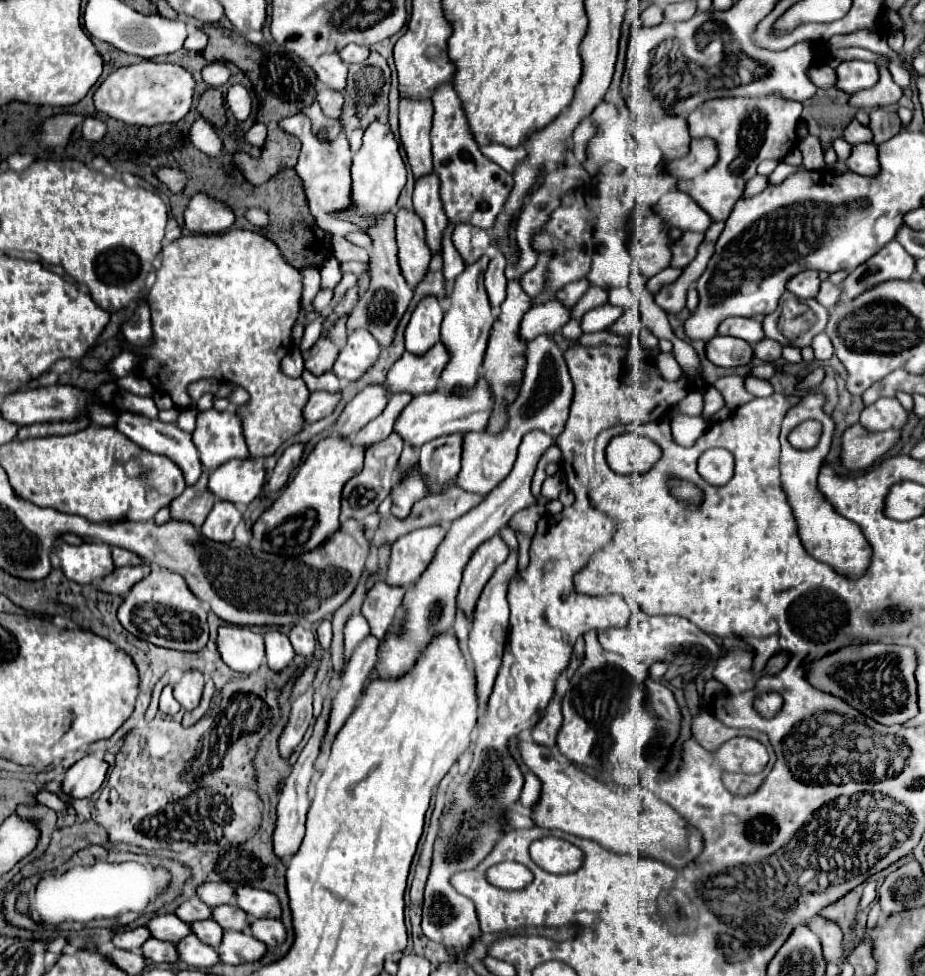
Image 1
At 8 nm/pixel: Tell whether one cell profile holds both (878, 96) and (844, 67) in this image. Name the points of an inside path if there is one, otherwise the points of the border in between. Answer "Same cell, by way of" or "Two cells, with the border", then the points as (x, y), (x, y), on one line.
Two cells, with the border (850, 95), (875, 87), (875, 84), (877, 84), (878, 79), (880, 78), (880, 68)

